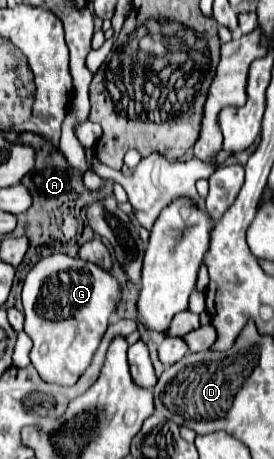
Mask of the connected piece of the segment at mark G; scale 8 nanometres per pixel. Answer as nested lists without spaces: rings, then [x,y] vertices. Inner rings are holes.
[[[50,255],[38,261],[30,269],[24,281],[24,289],[22,289],[22,305],[24,305],[24,317],[26,317],[24,331],[34,343],[30,351],[30,361],[46,383],[72,385],[78,381],[78,377],[90,365],[92,355],[98,349],[102,335],[106,333],[106,327],[110,323],[118,297],[120,297],[120,287],[108,271],[104,271],[102,267],[96,267],[94,263],[80,261],[76,257]]]

